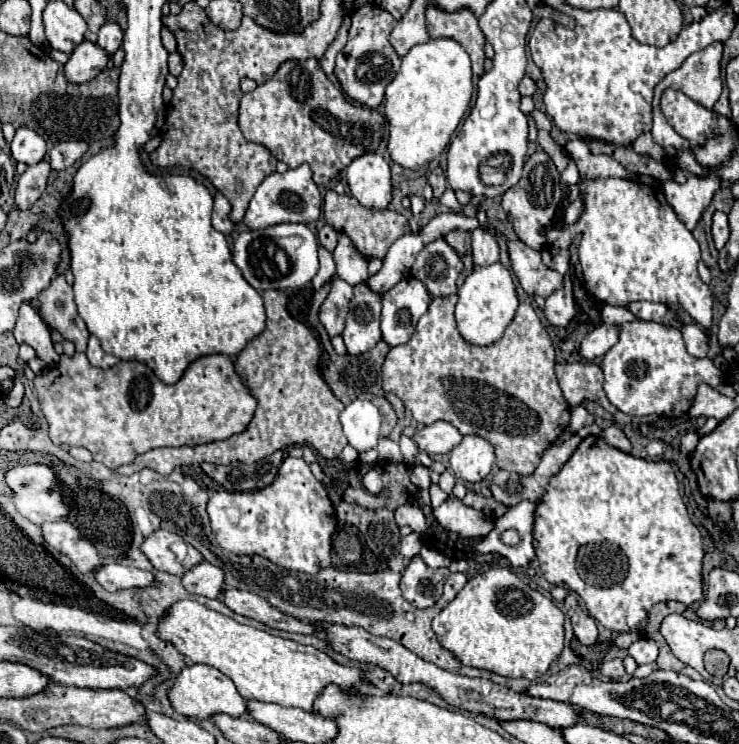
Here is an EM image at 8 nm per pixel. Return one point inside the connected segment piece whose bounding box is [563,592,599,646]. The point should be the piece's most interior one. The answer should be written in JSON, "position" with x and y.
{"position":[584,626]}

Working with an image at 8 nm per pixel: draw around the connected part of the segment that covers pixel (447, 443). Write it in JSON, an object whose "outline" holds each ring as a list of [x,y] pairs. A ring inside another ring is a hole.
{"outline":[[[433,422],[429,426],[423,426],[415,434],[415,442],[421,450],[425,450],[429,456],[447,454],[451,452],[459,442],[463,440],[463,434],[449,422]]]}

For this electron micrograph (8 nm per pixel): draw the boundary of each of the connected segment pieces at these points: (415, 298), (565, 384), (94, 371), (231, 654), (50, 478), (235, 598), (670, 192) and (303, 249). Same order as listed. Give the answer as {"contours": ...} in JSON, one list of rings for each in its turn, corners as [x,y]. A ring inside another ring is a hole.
{"contours":[[[[403,278],[383,294],[381,338],[389,346],[405,344],[415,332],[419,318],[427,312],[429,302],[429,292],[421,280]]],[[[575,362],[575,364],[557,364],[555,366],[559,386],[563,390],[565,400],[571,408],[579,406],[585,400],[599,402],[607,412],[613,414],[615,432],[621,432],[621,426],[633,422],[631,416],[619,412],[603,392],[603,372],[593,362]]],[[[75,352],[73,356],[61,354],[57,366],[47,368],[43,374],[35,376],[33,388],[39,396],[39,408],[47,420],[49,438],[53,440],[53,444],[81,444],[93,454],[93,460],[103,462],[107,468],[129,464],[139,454],[161,446],[197,446],[225,440],[233,434],[243,432],[257,408],[257,400],[241,384],[231,358],[223,354],[203,356],[195,360],[185,368],[181,380],[173,386],[163,384],[141,362],[119,362],[109,370],[101,370],[91,366],[83,352]]],[[[179,600],[173,606],[169,606],[163,614],[163,618],[157,624],[155,630],[159,640],[171,642],[185,658],[189,658],[191,662],[197,664],[207,664],[217,668],[219,672],[223,672],[227,678],[233,680],[233,684],[237,686],[237,692],[245,698],[245,700],[259,700],[259,702],[275,702],[281,706],[295,706],[301,708],[305,712],[311,712],[311,704],[317,698],[317,694],[329,684],[335,682],[339,684],[343,690],[351,690],[355,688],[359,682],[363,686],[369,686],[369,682],[363,678],[361,670],[357,668],[349,668],[349,666],[341,666],[337,662],[333,662],[325,652],[315,650],[313,646],[303,646],[297,644],[293,640],[287,638],[279,638],[279,636],[271,636],[265,630],[257,630],[251,626],[243,626],[239,622],[235,622],[229,616],[223,616],[219,612],[213,612],[209,608],[205,608],[203,604],[195,602],[195,600]]],[[[25,464],[25,466],[15,466],[7,472],[5,476],[7,486],[15,492],[13,502],[17,506],[17,510],[31,520],[33,524],[43,524],[47,520],[61,520],[67,516],[67,506],[63,502],[61,490],[57,486],[57,478],[55,472],[49,466],[43,464]]],[[[229,588],[229,590],[221,592],[221,600],[235,614],[259,620],[269,628],[299,632],[299,634],[317,634],[317,632],[321,632],[317,626],[313,626],[309,622],[303,622],[303,620],[297,620],[293,616],[283,614],[281,610],[273,608],[265,598],[261,598],[257,594],[251,594],[251,592]]],[[[711,172],[702,177],[691,175],[685,184],[677,184],[675,180],[663,182],[667,202],[689,230],[697,226],[703,210],[711,204],[711,198],[717,190],[719,178]]],[[[275,224],[265,230],[249,230],[239,234],[233,244],[233,262],[243,272],[243,278],[257,290],[285,290],[285,288],[299,288],[309,282],[319,268],[317,258],[317,238],[305,224]],[[299,236],[301,244],[295,250],[295,260],[287,256],[287,252],[279,246],[283,238]]]]}

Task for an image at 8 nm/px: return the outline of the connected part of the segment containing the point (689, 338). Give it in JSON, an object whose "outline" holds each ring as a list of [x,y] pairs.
{"outline":[[[685,324],[681,328],[681,332],[683,332],[685,344],[687,344],[687,352],[695,358],[705,358],[709,352],[709,346],[707,346],[707,336],[705,336],[703,328],[697,324]]]}

